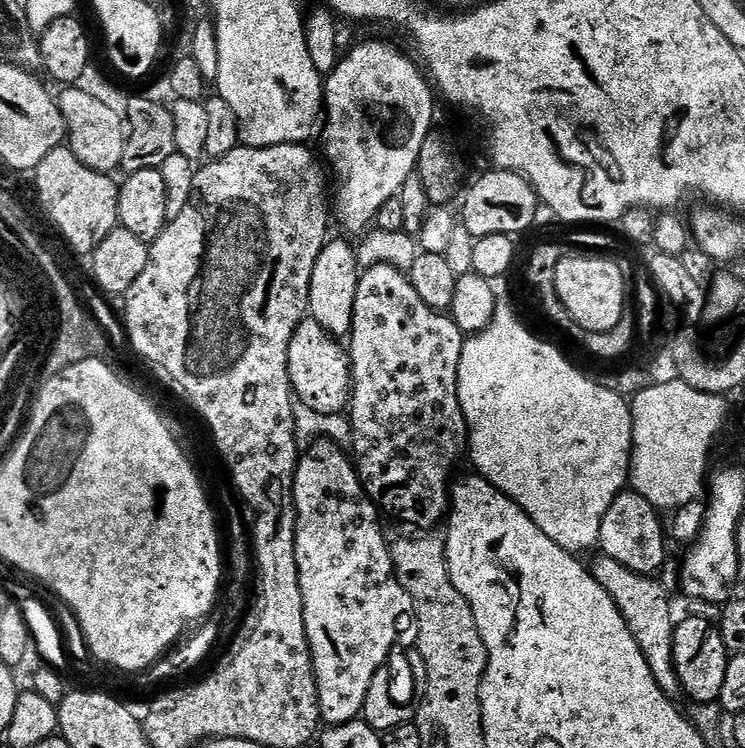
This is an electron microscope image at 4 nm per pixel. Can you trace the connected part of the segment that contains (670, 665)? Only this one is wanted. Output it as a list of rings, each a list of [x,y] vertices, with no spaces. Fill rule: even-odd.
[[[600,554],[597,560],[590,564],[592,577],[610,594],[610,598],[618,606],[630,634],[634,634],[634,642],[638,642],[638,650],[642,650],[642,658],[646,658],[646,666],[650,666],[650,674],[654,674],[654,682],[666,695],[673,698],[681,695],[680,679],[674,666],[674,630],[678,623],[677,617],[672,617],[672,600],[669,589],[665,588],[659,579],[651,580],[648,576],[643,576],[640,572],[635,572],[635,567],[629,566],[625,562],[614,562],[614,558]]]

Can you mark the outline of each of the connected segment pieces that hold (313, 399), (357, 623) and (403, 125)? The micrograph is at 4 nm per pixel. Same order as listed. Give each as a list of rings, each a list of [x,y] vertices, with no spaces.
[[[305,318],[294,332],[294,338],[290,342],[288,351],[288,377],[292,383],[292,391],[295,399],[300,400],[312,412],[320,416],[332,416],[349,407],[352,398],[352,361],[339,339],[334,338],[322,328],[318,322],[311,318]]]
[[[320,440],[308,449],[305,447],[296,463],[296,481],[292,487],[296,503],[296,561],[302,586],[306,634],[316,671],[320,718],[328,726],[345,724],[363,713],[374,674],[389,663],[388,655],[400,636],[416,631],[414,602],[398,582],[392,568],[390,544],[384,541],[384,532],[380,529],[381,513],[364,495],[364,486],[353,461],[345,449],[344,452],[328,440]]]
[[[368,40],[365,44],[350,49],[348,57],[345,55],[323,81],[322,104],[326,109],[326,123],[323,125],[324,152],[336,171],[334,212],[335,215],[336,212],[340,215],[340,224],[348,232],[367,233],[373,227],[382,206],[390,199],[399,197],[403,184],[416,172],[416,163],[422,154],[422,142],[426,142],[429,132],[433,131],[434,92],[425,73],[418,67],[417,61],[413,60],[403,56],[392,44]]]

